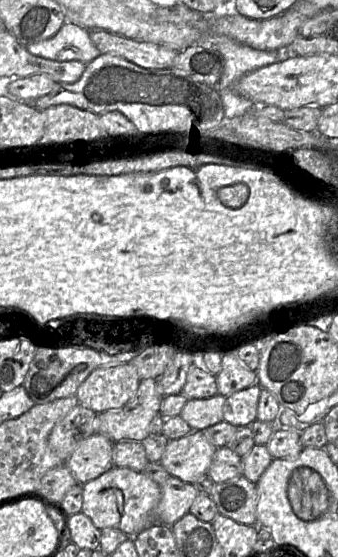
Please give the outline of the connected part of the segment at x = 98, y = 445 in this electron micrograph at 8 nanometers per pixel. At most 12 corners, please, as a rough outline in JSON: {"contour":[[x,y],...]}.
{"contour":[[95,433],[65,462],[84,485],[113,467],[113,443]]}

